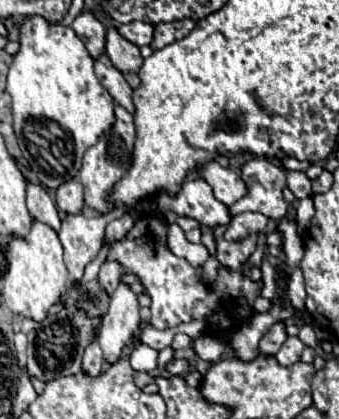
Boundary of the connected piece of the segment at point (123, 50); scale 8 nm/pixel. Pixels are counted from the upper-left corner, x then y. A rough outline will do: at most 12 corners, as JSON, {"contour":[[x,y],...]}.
{"contour":[[106,35],[106,55],[122,73],[138,73],[142,55],[136,45],[118,37]]}

